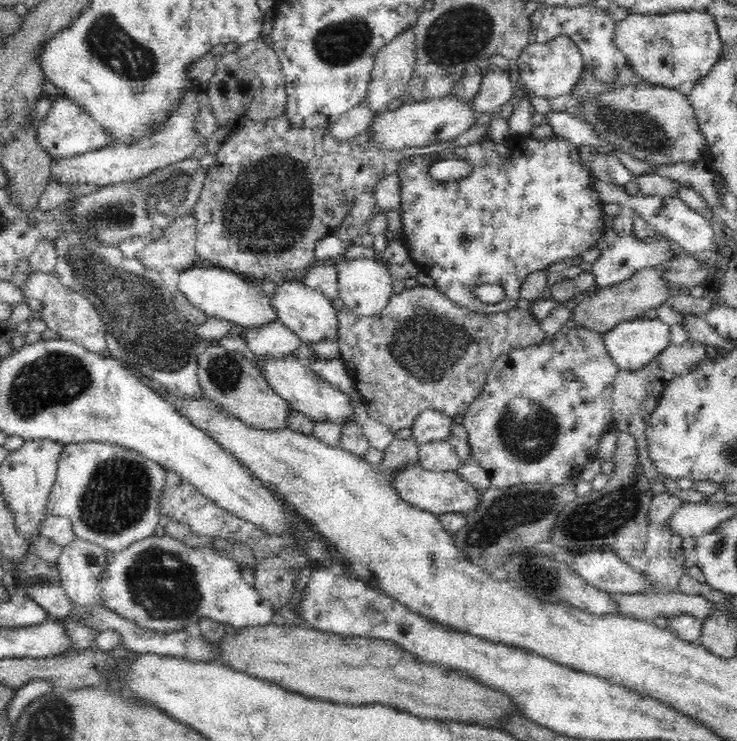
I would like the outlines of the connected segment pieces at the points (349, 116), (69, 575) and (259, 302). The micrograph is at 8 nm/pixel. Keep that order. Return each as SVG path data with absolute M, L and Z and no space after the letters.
M362 102L344 112L329 128L336 139L340 141L351 140L371 126L376 114L376 110L372 110L367 104Z
M76 538L63 548L57 562L60 584L71 601L80 606L102 606L98 582L106 564L106 550Z
M190 267L181 271L178 289L194 306L204 311L209 317L246 326L247 330L263 327L272 321L280 321L276 307L272 304L272 294L268 297L260 289L257 280L248 279L229 269Z

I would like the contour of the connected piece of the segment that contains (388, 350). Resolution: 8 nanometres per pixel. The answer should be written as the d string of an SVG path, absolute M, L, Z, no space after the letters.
M418 285L416 288L404 289L400 294L393 294L386 308L378 315L374 316L359 316L355 312L345 306L338 311L339 335L337 343L341 352L341 358L347 364L351 373L357 392L361 394L361 399L366 405L366 412L376 420L385 424L390 430L402 430L402 428L412 428L414 421L424 410L436 410L450 418L466 414L468 407L476 400L477 396L485 387L487 376L490 368L497 359L497 356L516 348L526 348L528 346L540 344L546 338L550 338L545 330L540 326L539 321L533 316L530 309L518 309L514 307L508 312L499 312L496 314L484 314L471 311L469 308L464 308L459 304L454 304L446 295L438 291L436 288L427 288L423 285Z

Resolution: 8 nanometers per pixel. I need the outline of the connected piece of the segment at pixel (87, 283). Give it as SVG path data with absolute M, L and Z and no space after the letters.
M68 233L60 237L55 244L55 254L57 262L54 274L58 281L86 296L98 309L105 324L108 356L122 362L145 379L157 380L178 396L204 396L197 375L199 356L208 346L216 344L216 341L198 337L196 325L175 307L174 293L166 288L160 273L146 269L138 259L124 258L119 246L106 246L82 233Z

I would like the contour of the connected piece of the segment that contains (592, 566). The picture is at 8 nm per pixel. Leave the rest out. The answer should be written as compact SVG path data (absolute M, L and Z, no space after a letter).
M589 550L573 555L573 567L592 586L610 593L652 593L642 571L632 570L624 559L610 551Z

